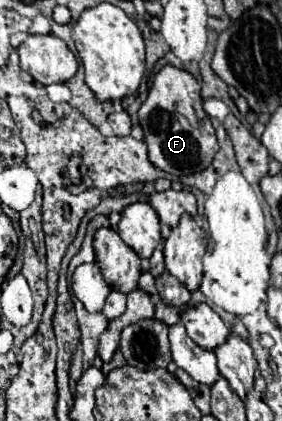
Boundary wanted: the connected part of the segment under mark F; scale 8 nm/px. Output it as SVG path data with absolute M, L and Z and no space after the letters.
M166 65L156 73L148 99L138 111L150 163L174 177L204 171L220 149L210 117L202 109L200 91L200 83L188 71Z

